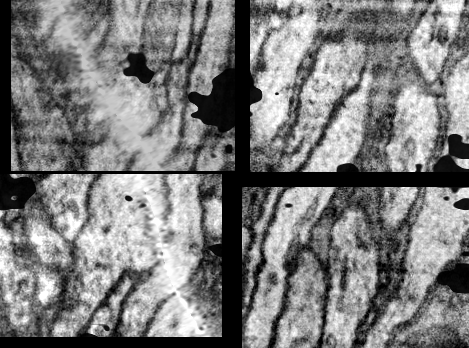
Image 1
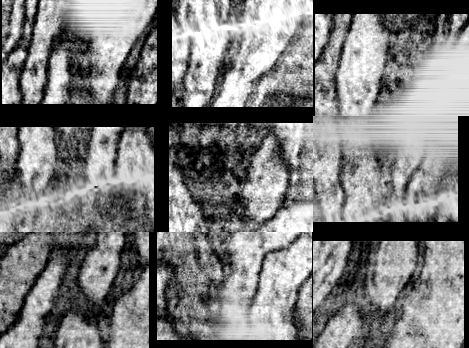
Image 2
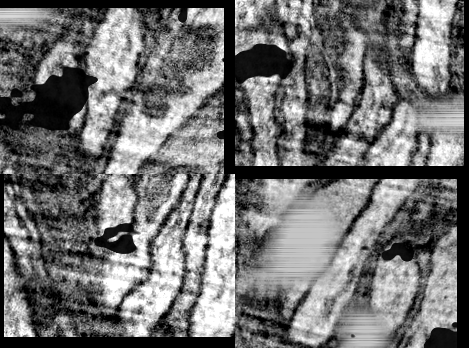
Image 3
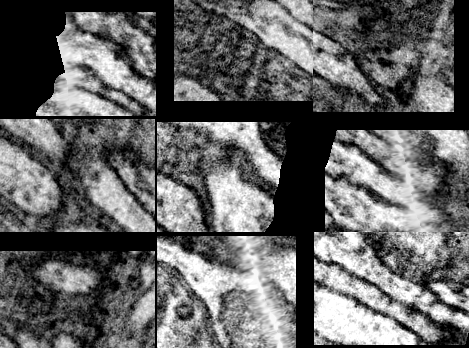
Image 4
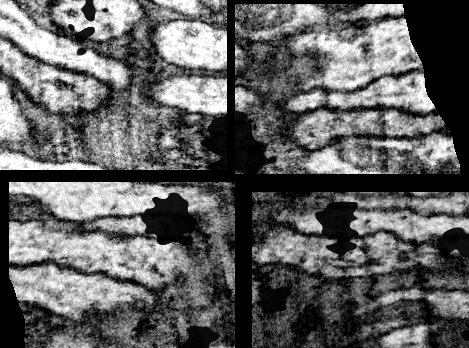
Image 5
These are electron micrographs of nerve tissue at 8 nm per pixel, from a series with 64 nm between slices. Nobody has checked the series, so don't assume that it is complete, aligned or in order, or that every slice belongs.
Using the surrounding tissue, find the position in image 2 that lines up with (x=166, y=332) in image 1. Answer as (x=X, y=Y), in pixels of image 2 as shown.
(x=21, y=228)

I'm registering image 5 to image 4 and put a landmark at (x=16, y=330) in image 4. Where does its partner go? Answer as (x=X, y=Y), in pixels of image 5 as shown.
(x=215, y=304)

